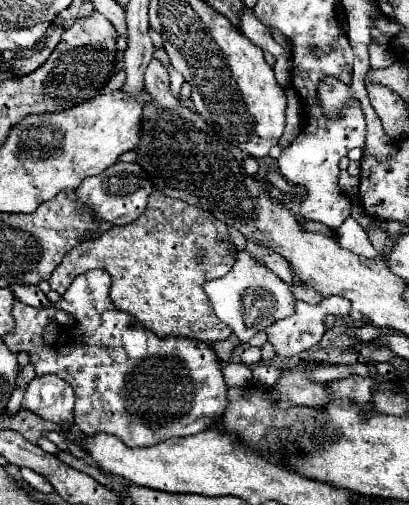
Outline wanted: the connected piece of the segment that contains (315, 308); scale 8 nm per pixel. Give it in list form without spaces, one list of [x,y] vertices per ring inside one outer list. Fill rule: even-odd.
[[[328,297],[328,299],[322,299],[318,305],[306,305],[304,301],[296,301],[296,313],[292,317],[286,317],[286,319],[280,319],[276,323],[272,323],[268,329],[266,329],[266,335],[268,335],[268,341],[270,345],[274,347],[274,351],[278,353],[278,357],[292,357],[292,355],[298,355],[302,351],[308,351],[310,347],[314,347],[320,337],[324,335],[324,317],[332,313],[332,315],[340,315],[340,317],[346,317],[350,313],[350,301],[342,299],[342,297]]]

